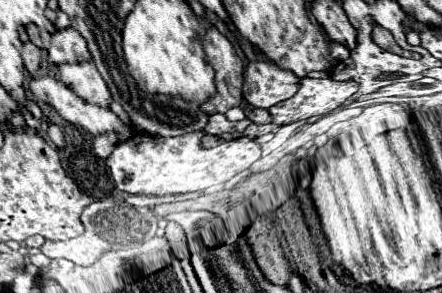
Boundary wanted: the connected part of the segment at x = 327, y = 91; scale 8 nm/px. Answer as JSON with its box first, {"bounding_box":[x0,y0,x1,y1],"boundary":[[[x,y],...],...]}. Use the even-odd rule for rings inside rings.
{"bounding_box":[269,79,357,125],"boundary":[[[301,79],[301,89],[287,101],[279,103],[279,109],[269,109],[275,125],[287,125],[293,121],[305,121],[313,115],[327,115],[341,107],[353,93],[357,93],[355,81],[335,79]]]}

